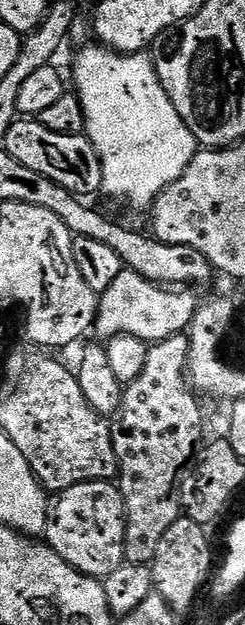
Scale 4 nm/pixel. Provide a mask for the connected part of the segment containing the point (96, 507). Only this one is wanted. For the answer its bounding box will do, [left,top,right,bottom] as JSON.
[44,481,125,580]

